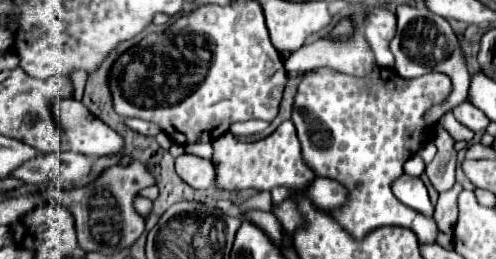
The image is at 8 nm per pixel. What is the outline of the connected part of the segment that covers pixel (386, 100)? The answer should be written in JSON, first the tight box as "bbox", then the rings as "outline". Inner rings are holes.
{"bbox":[292,65,452,243],"outline":[[[374,65],[372,75],[366,77],[352,77],[328,67],[312,69],[302,75],[302,81],[298,83],[298,91],[294,95],[292,105],[292,123],[296,125],[298,139],[302,143],[302,155],[304,161],[312,167],[316,175],[336,179],[338,183],[346,185],[350,189],[350,199],[342,209],[336,209],[332,213],[334,219],[356,239],[362,239],[366,233],[370,233],[374,227],[384,225],[398,225],[408,227],[416,233],[420,243],[436,243],[438,227],[432,217],[422,215],[406,205],[402,205],[390,189],[390,183],[394,177],[400,177],[404,171],[404,163],[416,155],[422,145],[426,145],[432,137],[432,125],[424,121],[424,115],[430,107],[440,105],[446,101],[446,97],[452,93],[450,77],[442,73],[428,73],[418,79],[404,79],[394,73],[390,67]]]}

